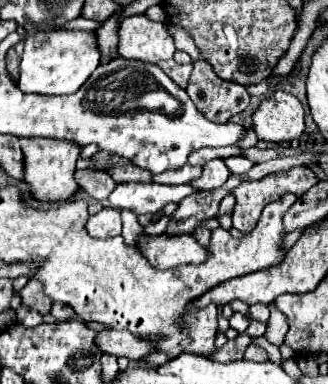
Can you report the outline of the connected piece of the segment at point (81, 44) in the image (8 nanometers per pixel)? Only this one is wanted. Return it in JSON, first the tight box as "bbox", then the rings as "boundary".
{"bbox":[18,29,100,95],"boundary":[[[56,29],[50,33],[28,35],[24,41],[24,55],[20,63],[18,89],[24,93],[40,95],[70,95],[90,77],[100,65],[100,49],[94,31],[64,31]]]}

